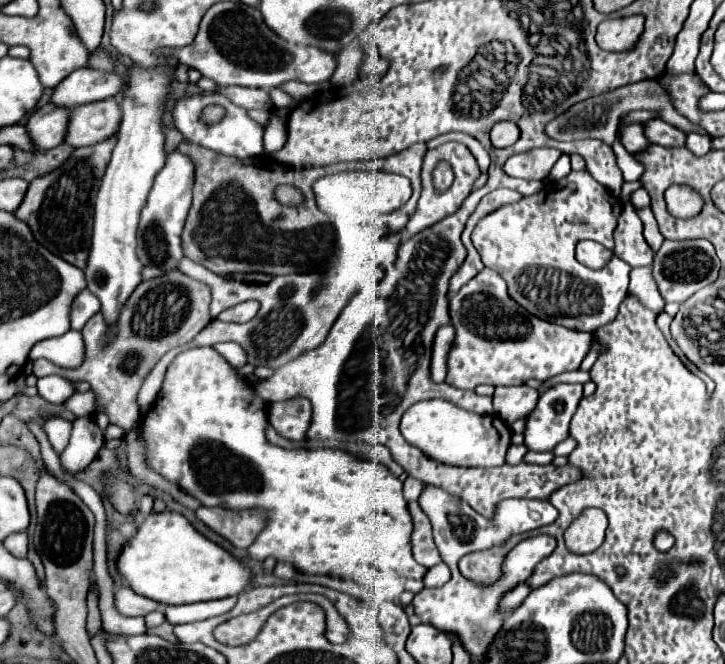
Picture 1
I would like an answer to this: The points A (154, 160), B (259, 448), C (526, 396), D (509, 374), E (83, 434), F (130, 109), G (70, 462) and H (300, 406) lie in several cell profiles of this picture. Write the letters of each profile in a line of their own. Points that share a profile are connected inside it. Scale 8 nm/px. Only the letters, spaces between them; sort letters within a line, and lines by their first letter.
A F
B
C
D
E G
H

